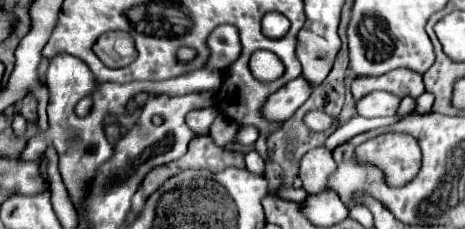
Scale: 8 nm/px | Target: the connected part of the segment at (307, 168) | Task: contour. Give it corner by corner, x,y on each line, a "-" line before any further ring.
324,148
309,150
301,160
299,178
303,180
303,188
307,192
321,192
327,190
327,176
335,170
335,160
332,151

